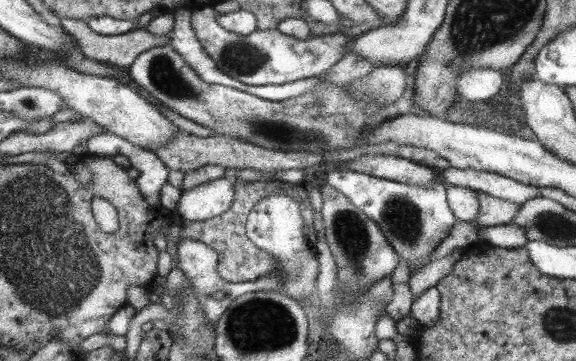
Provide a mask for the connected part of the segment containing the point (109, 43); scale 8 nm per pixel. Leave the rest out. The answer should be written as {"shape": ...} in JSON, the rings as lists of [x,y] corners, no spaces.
{"shape":[[[61,18],[62,28],[75,38],[81,52],[90,59],[117,67],[130,67],[143,51],[163,46],[171,34],[153,34],[143,29],[133,29],[125,34],[103,36],[93,32],[85,20]]]}

